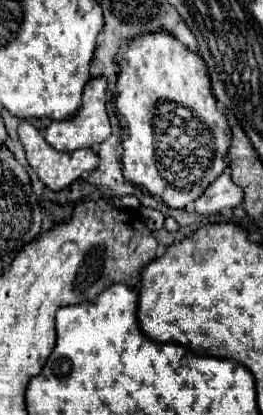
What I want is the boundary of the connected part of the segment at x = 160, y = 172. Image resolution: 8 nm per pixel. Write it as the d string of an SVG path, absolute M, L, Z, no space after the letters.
M144 34L128 44L120 58L116 108L128 126L126 140L122 140L124 180L146 188L152 196L160 196L168 208L184 208L194 202L228 168L230 126L216 108L206 64L172 34Z

